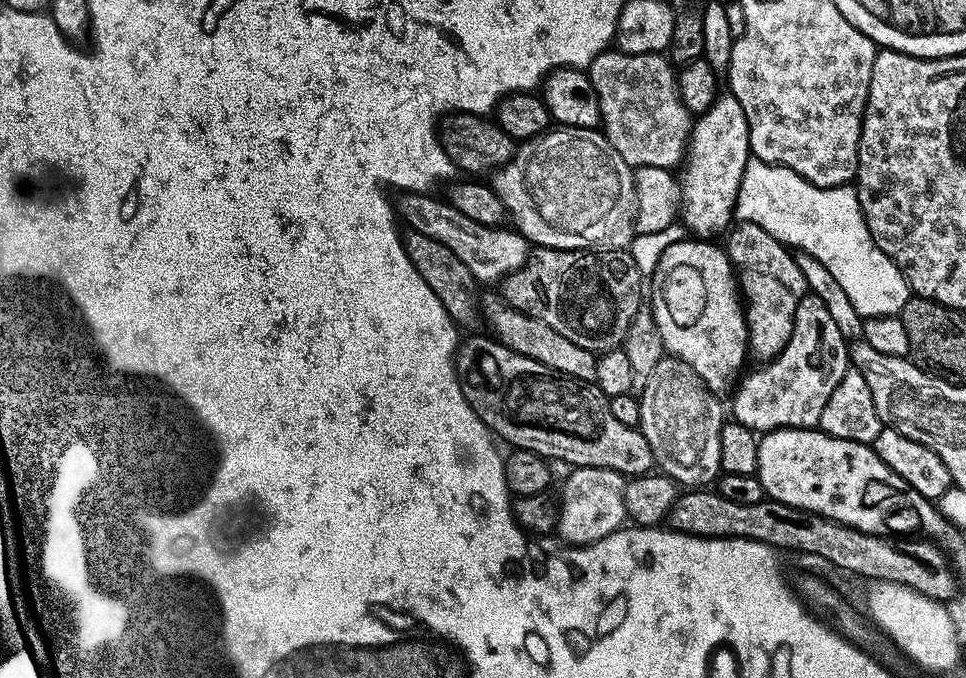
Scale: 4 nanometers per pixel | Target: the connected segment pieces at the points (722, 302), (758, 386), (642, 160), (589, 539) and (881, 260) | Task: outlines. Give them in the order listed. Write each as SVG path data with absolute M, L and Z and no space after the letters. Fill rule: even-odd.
M685 238L670 245L650 277L650 303L665 353L690 365L709 390L725 394L737 387L745 371L744 356L749 355L748 321L728 253L721 245L719 248L712 243L716 242Z
M806 294L798 302L790 342L786 342L784 349L774 359L756 367L760 368L754 369L752 373L749 371L739 381L731 397L733 400L730 412L734 419L757 434L773 432L776 428L816 428L822 418L822 409L826 406L830 394L834 394L834 386L838 386L838 382L842 382L842 378L848 373L850 344L838 330L837 323L823 300L816 295Z
M623 50L612 51L599 52L590 65L591 81L600 103L603 139L633 170L644 166L675 169L686 156L690 113L680 97L673 65L658 52L631 56Z
M576 466L572 470L568 476L568 481L564 484L564 498L562 496L559 501L558 536L565 540L565 545L593 544L606 539L612 532L620 531L628 516L625 477L619 472L604 467Z
M752 158L749 159L744 171L734 212L741 221L762 226L762 230L766 230L789 249L805 252L822 262L822 266L826 266L833 274L834 281L845 290L854 310L863 318L899 316L900 311L906 306L910 295L906 278L898 270L895 262L874 242L864 221L855 187L819 188L809 180L804 180L794 170Z

